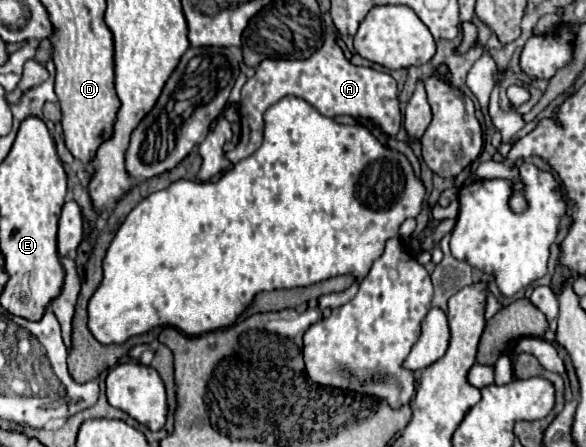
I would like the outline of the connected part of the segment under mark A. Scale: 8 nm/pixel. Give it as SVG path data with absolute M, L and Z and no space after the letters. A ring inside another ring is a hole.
M328 36L324 46L304 60L264 60L256 68L256 74L242 86L240 100L240 124L242 124L242 142L232 152L226 152L226 158L236 164L252 156L264 136L264 112L282 100L284 96L296 96L314 106L322 116L366 116L382 126L390 136L396 136L402 114L396 102L396 82L390 74L378 72L374 68L362 68L346 60L342 48L334 42L334 36Z

